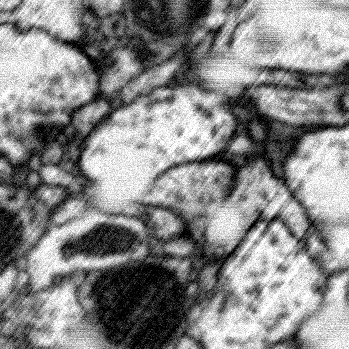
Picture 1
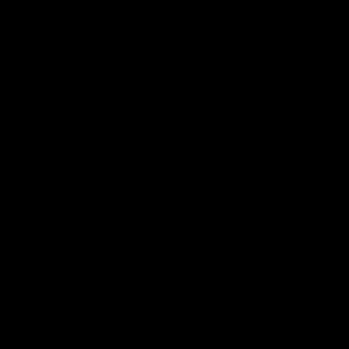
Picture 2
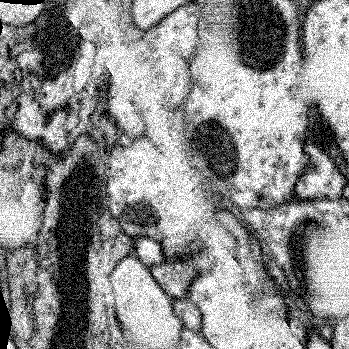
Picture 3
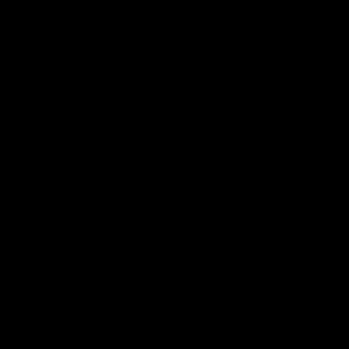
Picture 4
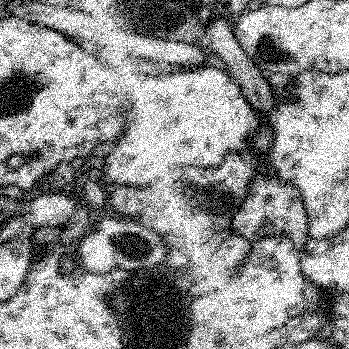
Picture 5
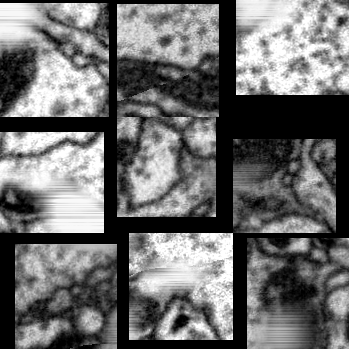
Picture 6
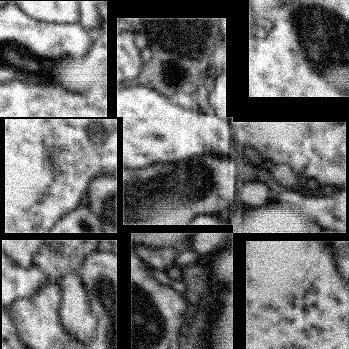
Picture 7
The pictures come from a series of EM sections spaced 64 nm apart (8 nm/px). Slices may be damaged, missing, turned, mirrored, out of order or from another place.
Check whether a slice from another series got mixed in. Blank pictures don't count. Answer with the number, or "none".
3

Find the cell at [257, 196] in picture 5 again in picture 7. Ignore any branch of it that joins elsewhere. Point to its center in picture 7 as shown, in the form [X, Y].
[65, 246]

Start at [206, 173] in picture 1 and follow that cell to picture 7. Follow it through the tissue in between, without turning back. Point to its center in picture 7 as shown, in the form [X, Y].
[153, 202]

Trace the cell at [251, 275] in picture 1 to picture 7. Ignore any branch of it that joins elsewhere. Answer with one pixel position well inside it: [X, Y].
[74, 312]

